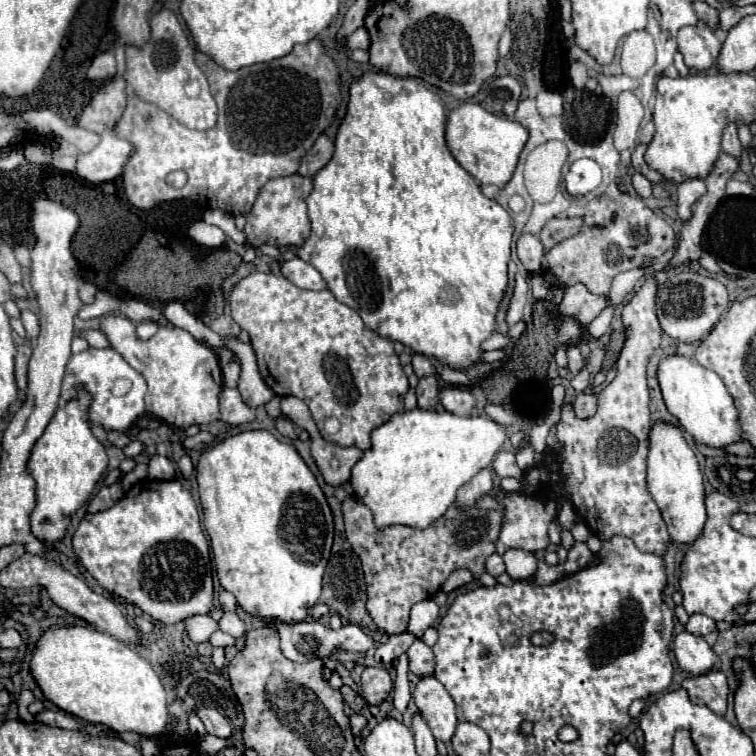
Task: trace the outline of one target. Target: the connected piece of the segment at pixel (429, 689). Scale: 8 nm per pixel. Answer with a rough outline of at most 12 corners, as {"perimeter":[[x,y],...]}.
{"perimeter":[[435,677],[413,691],[435,739],[449,743],[457,727],[451,695]]}

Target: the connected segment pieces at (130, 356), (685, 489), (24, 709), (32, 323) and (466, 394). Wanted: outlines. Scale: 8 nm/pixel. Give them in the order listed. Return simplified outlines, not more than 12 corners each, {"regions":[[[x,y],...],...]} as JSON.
{"regions":[[[179,327],[143,343],[101,331],[145,377],[149,413],[177,429],[219,419],[217,353]],[[655,421],[647,489],[673,541],[705,525],[699,461],[683,429]],[[22,690],[18,697],[21,721],[31,723],[35,717],[28,711],[34,701],[30,690]],[[29,309],[21,311],[27,337],[39,337],[39,319]],[[443,387],[439,401],[449,413],[469,417],[475,397],[467,387]]]}

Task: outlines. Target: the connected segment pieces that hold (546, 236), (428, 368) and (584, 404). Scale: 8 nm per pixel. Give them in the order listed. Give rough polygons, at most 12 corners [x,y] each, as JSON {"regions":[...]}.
{"regions":[[[579,217],[551,219],[539,233],[545,253],[577,235]],[[413,355],[413,369],[419,379],[439,379],[435,365],[423,355]],[[579,393],[573,409],[581,419],[597,409],[597,393]]]}

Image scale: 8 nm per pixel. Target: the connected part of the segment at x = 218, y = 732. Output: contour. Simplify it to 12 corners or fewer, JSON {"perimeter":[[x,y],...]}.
{"perimeter":[[197,707],[209,735],[229,739],[231,723],[219,711]]}

